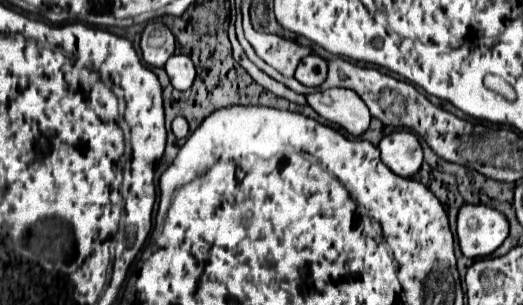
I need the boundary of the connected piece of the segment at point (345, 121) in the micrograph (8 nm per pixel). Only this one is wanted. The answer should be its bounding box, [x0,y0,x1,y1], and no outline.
[306,88,372,136]

